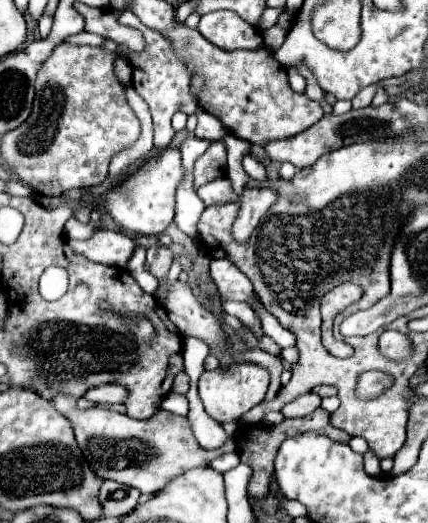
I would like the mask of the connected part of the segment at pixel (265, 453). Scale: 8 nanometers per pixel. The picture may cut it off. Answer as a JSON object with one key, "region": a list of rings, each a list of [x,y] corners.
{"region":[[[317,409],[313,411],[311,415],[307,417],[301,417],[301,419],[285,419],[281,425],[271,425],[271,427],[265,427],[265,425],[241,425],[239,427],[239,433],[237,433],[237,451],[239,451],[239,457],[243,463],[249,463],[251,469],[253,469],[253,481],[249,483],[249,495],[257,501],[263,501],[269,493],[269,483],[271,483],[271,477],[273,477],[273,461],[275,461],[275,455],[277,455],[277,449],[279,445],[287,439],[287,437],[295,437],[295,435],[301,435],[305,431],[315,431],[315,433],[321,433],[329,439],[335,439],[339,443],[349,443],[349,435],[337,427],[331,425],[329,421],[329,413],[325,409]]]}

